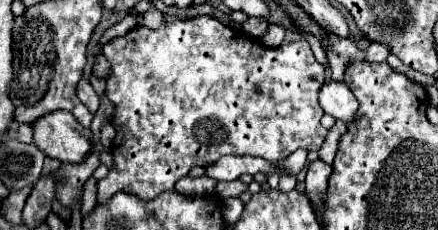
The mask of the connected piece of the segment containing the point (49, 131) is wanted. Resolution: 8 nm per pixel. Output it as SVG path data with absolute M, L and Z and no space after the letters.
M52 111L32 123L34 145L48 157L64 163L80 163L92 147L92 131L82 127L68 111Z

